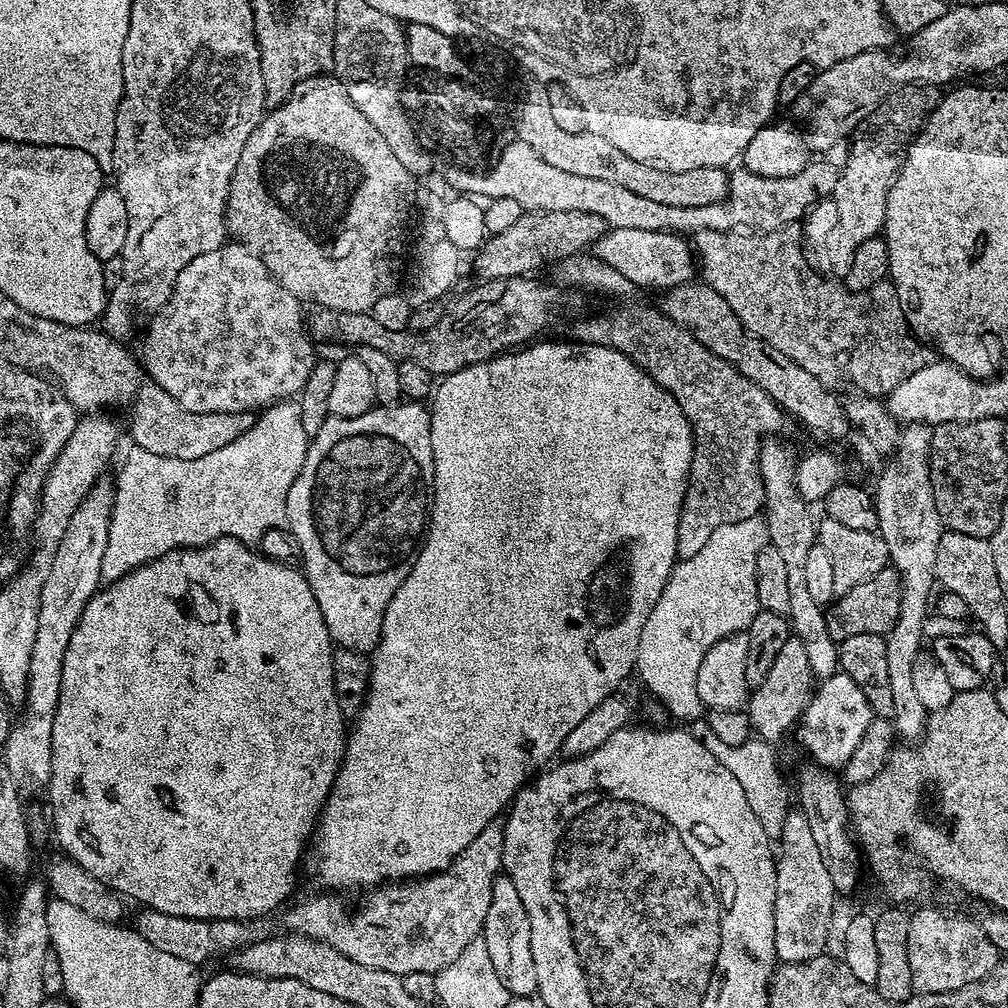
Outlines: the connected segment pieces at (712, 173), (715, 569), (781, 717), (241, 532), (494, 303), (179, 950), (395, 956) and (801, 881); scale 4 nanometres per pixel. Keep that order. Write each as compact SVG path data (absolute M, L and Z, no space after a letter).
M535 78L523 85L524 101L520 104L520 113L516 116L516 133L520 141L542 162L555 166L557 170L567 170L569 174L578 174L581 178L599 178L601 182L614 182L614 186L624 186L630 194L640 194L642 198L650 198L653 202L662 202L662 206L678 206L679 208L697 208L722 204L728 197L729 173L714 166L701 166L698 170L685 172L667 172L657 168L655 164L638 162L630 158L630 154L622 154L618 146L606 142L606 138L598 138L598 134L586 131L582 134L566 134L561 130L550 111L548 84Z
M759 515L746 518L742 522L730 522L730 526L718 526L714 534L710 534L710 542L694 554L694 558L680 560L668 575L666 586L658 602L654 602L654 610L650 610L650 618L646 618L646 626L642 626L642 638L638 638L638 654L636 655L635 675L660 699L660 704L673 716L673 721L691 722L705 715L704 703L698 698L698 666L702 666L702 658L706 658L706 650L714 646L714 642L725 640L735 632L748 629L750 622L762 611L756 585L756 559L768 544L768 525Z
M790 638L782 650L778 650L778 658L774 658L774 666L770 666L770 674L762 678L762 686L751 689L746 711L748 721L752 723L752 731L759 739L777 742L788 731L797 727L804 715L804 707L808 704L814 691L814 677L810 670L810 662L806 659L806 648L802 642Z
M289 398L281 400L271 405L264 414L265 416L261 420L259 417L253 423L249 432L243 432L238 438L234 438L234 442L222 446L222 450L214 450L202 458L179 460L178 458L166 458L158 454L150 454L150 450L142 450L138 447L131 449L132 453L125 458L124 465L120 468L120 473L114 476L116 493L114 494L114 506L112 507L110 538L106 538L106 554L102 554L101 581L111 582L117 580L125 576L127 572L133 572L135 568L141 568L142 565L149 564L152 560L157 560L159 556L165 556L167 552L175 552L178 548L200 548L203 544L208 544L211 540L217 540L223 536L241 540L243 544L252 546L260 541L262 534L266 534L266 530L287 525L286 494L290 494L290 486L294 482L294 478L298 478L298 474L302 470L304 459L308 453L310 437L306 434L306 430L302 430L302 410L300 409L299 399Z
M511 276L505 280L486 280L477 283L477 288L464 292L440 317L436 324L424 328L421 332L412 332L408 328L402 330L385 330L367 312L335 312L329 308L317 307L316 312L310 316L310 335L313 341L320 340L345 340L348 344L356 344L360 348L373 348L386 354L386 358L395 360L409 360L418 362L425 370L430 370L433 377L443 378L462 370L466 366L474 366L483 360L491 360L509 350L519 349L529 342L535 341L536 336L543 328L548 328L560 316L560 307L564 304L564 298L558 289L552 284L543 284L540 278L527 276Z
M153 908L140 910L134 927L139 936L150 942L150 946L158 946L158 950L174 954L174 958L197 966L203 966L215 956L226 956L232 951L235 953L245 945L252 944L262 934L256 929L255 923L246 920L195 920L174 914L162 914Z
M493 822L486 826L486 830L482 830L482 834L478 834L478 838L474 838L474 842L470 842L470 846L466 846L466 850L462 850L451 868L403 882L381 883L365 891L368 893L357 906L356 912L343 912L328 894L320 894L324 896L318 896L314 900L304 900L293 908L285 907L279 913L280 920L284 923L283 931L310 940L320 940L333 947L338 954L344 954L346 958L358 962L358 966L370 966L370 970L386 970L401 978L419 972L435 974L450 966L450 962L454 962L454 958L458 958L458 954L462 954L462 950L466 950L466 946L470 946L470 942L477 940L483 933L486 910L490 910L492 883L502 872L500 855L503 845L504 825Z
M792 810L787 813L775 861L774 946L777 961L780 964L801 964L815 956L825 955L827 948L824 947L828 944L838 893L834 882L830 882L830 870L826 870L822 850L818 850L814 843L814 834L803 812Z

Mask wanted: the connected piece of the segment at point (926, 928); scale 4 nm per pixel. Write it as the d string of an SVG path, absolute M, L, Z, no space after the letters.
M920 908L910 915L910 978L917 993L942 994L953 992L970 982L986 978L998 962L994 942L986 938L975 919L951 916L936 908Z

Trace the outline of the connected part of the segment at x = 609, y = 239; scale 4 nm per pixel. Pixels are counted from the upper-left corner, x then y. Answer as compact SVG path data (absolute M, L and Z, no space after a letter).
M625 227L609 229L594 246L597 259L618 270L629 285L640 288L677 288L679 284L689 283L697 275L698 264L693 249L683 235L674 232L655 232L654 230L629 230Z

